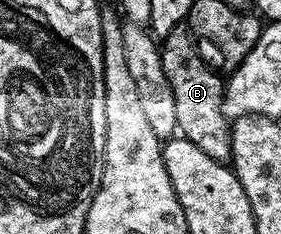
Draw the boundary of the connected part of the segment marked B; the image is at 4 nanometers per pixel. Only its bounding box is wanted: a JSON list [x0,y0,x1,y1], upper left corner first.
[159,27,232,161]

